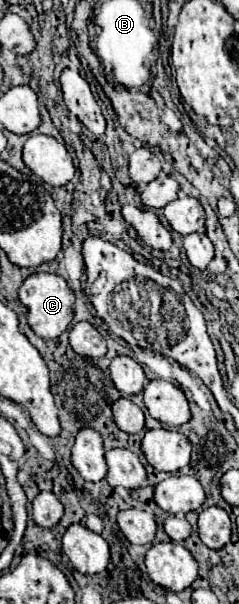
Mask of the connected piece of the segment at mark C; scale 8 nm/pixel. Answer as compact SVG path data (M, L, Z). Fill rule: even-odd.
M33 273L33 275L29 275L19 289L19 299L27 307L29 327L43 339L59 337L63 331L67 331L67 327L73 321L75 293L69 289L67 281L63 277L59 277L57 273Z

